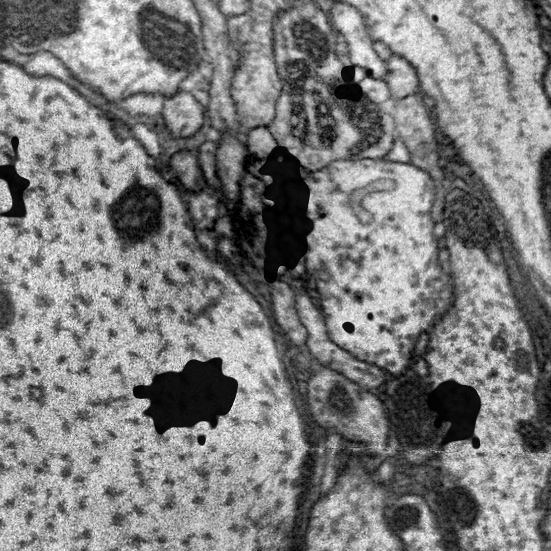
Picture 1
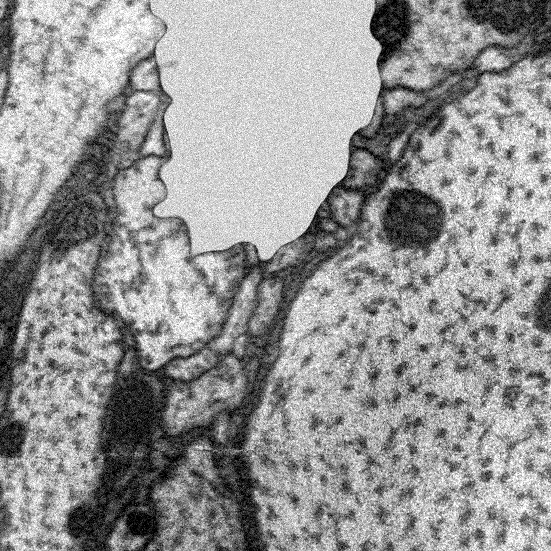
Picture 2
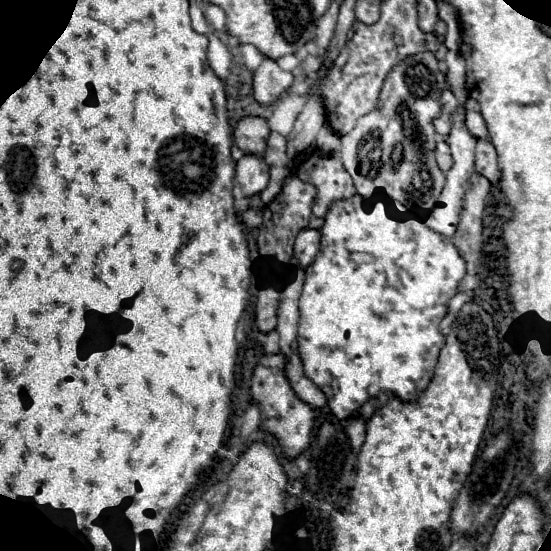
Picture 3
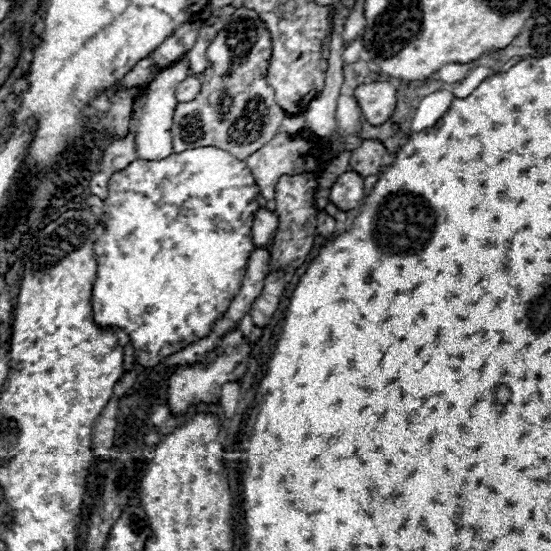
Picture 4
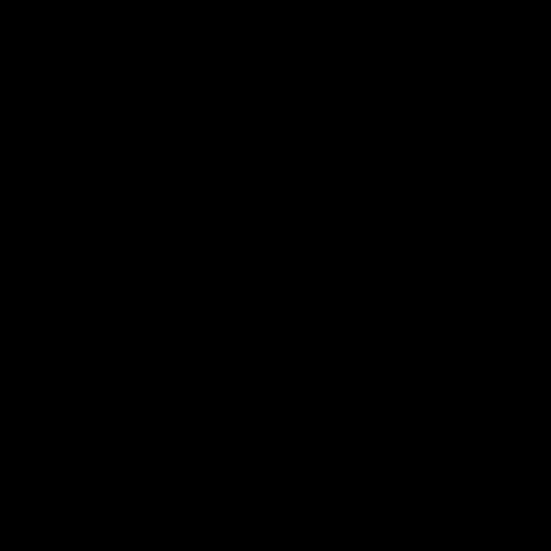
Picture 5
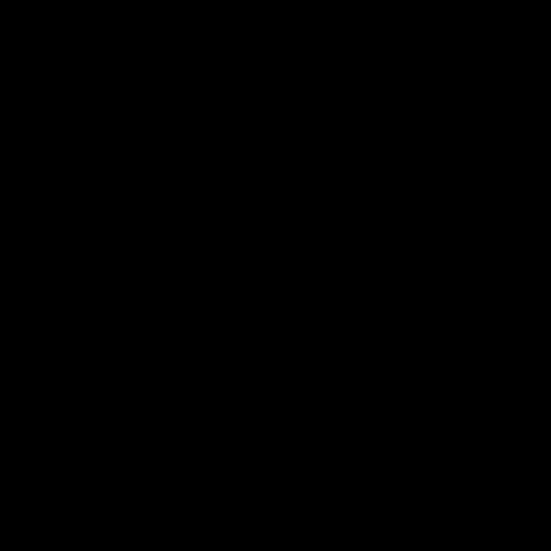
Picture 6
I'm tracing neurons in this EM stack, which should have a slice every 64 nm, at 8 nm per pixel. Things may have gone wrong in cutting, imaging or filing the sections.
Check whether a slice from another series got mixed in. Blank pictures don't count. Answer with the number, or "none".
none

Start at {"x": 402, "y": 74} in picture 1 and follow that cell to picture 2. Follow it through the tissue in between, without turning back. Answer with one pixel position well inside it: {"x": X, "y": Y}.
{"x": 148, "y": 77}

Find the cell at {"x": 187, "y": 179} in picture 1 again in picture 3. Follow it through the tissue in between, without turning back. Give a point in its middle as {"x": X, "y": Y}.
{"x": 250, "y": 135}

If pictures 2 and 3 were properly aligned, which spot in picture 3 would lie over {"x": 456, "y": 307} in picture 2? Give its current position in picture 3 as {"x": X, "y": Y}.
{"x": 104, "y": 215}

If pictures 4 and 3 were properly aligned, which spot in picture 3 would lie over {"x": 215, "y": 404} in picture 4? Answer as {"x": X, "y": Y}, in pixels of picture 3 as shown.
{"x": 265, "y": 417}

